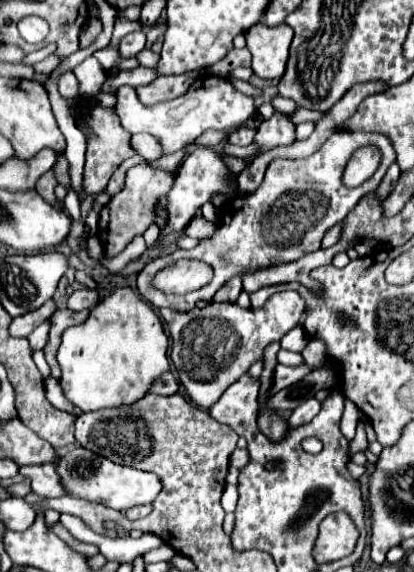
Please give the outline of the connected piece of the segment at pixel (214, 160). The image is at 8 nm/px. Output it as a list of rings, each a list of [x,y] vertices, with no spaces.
[[[197,146],[197,148],[191,148],[189,156],[183,160],[181,168],[177,170],[177,176],[175,176],[175,182],[171,186],[171,190],[167,192],[167,222],[163,226],[163,236],[165,234],[171,234],[171,232],[179,232],[187,226],[187,222],[195,216],[195,212],[211,200],[211,196],[215,192],[223,192],[227,198],[229,198],[229,188],[225,186],[225,176],[229,176],[231,172],[227,170],[227,166],[223,164],[223,158],[211,150],[211,148],[203,148],[203,146]]]

